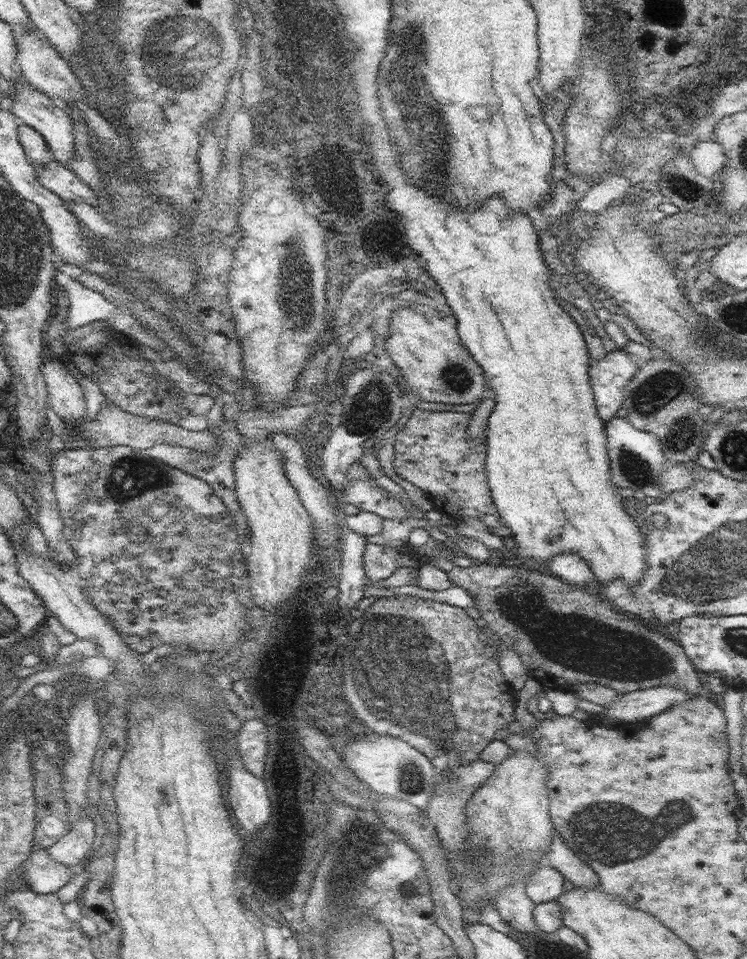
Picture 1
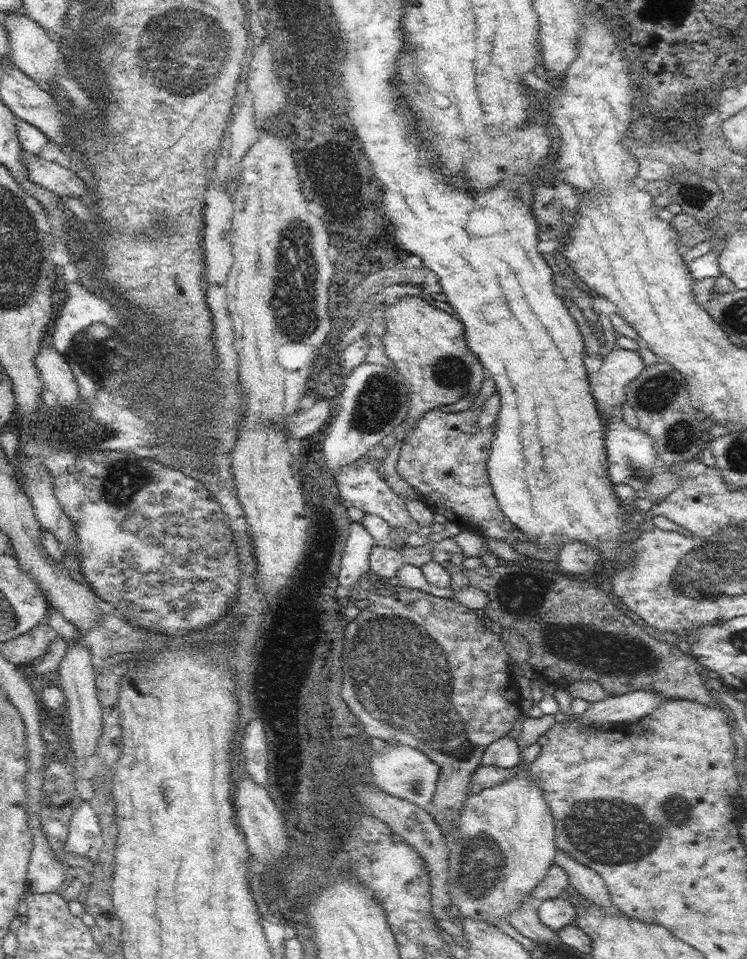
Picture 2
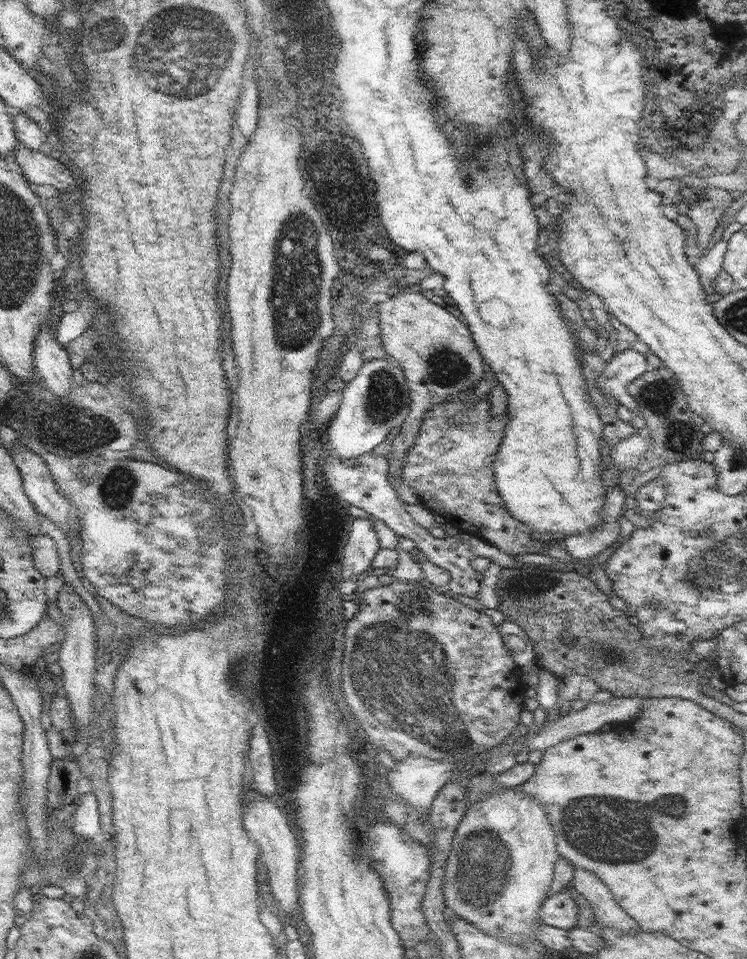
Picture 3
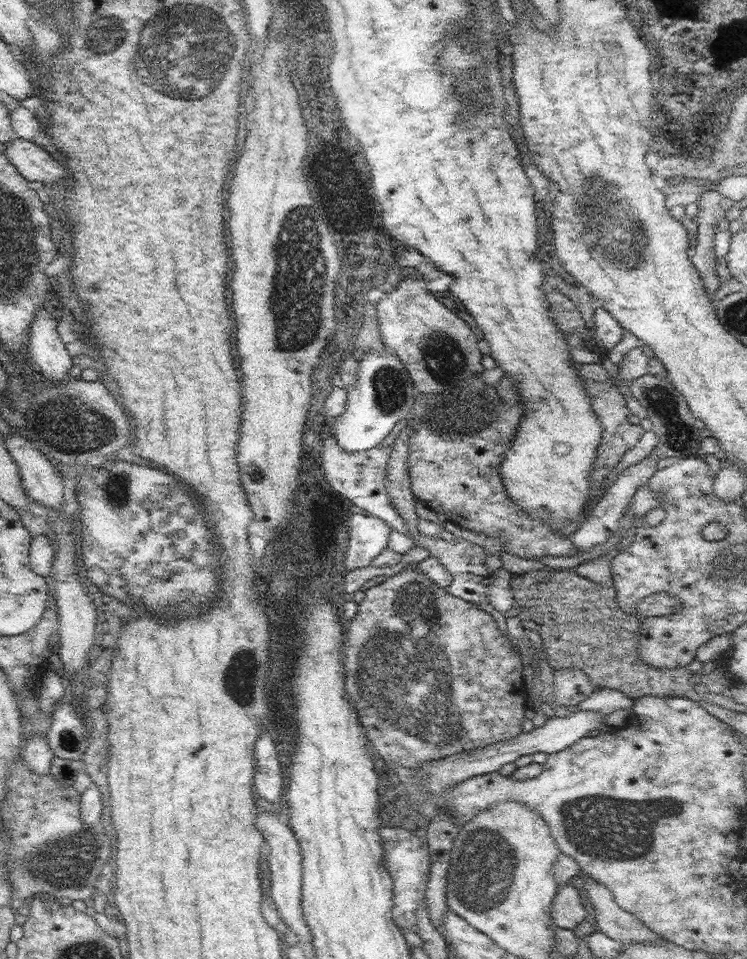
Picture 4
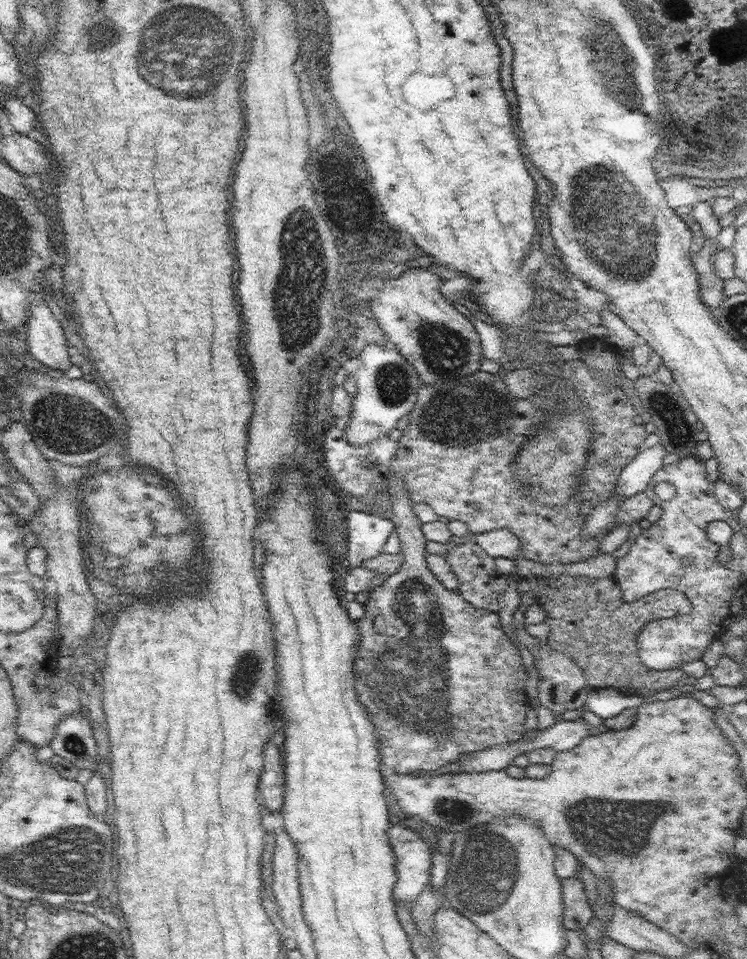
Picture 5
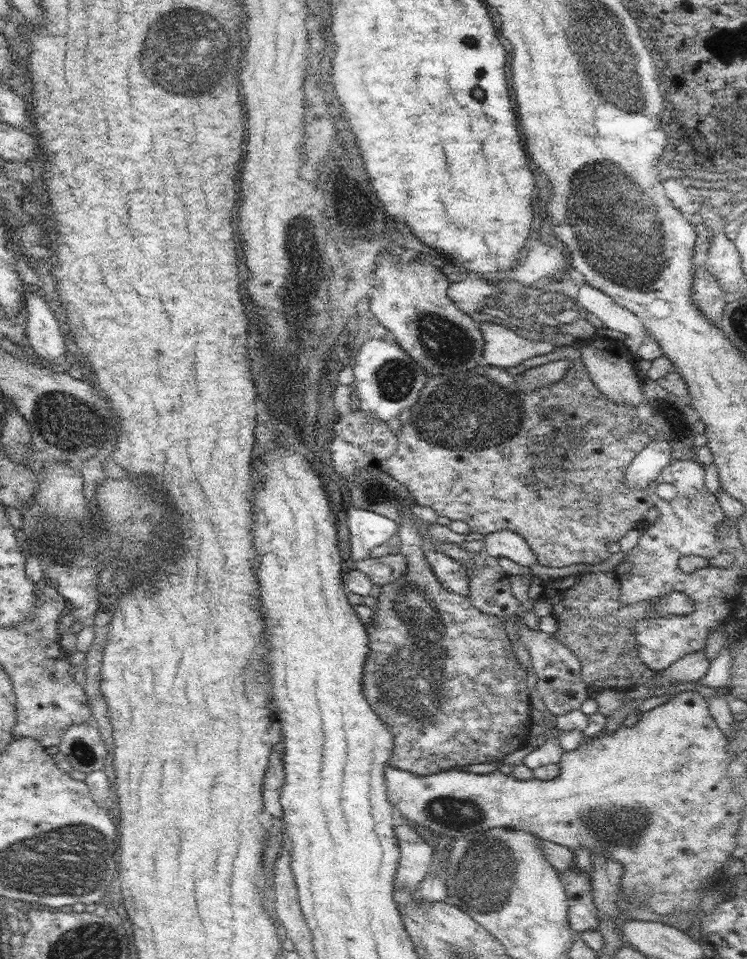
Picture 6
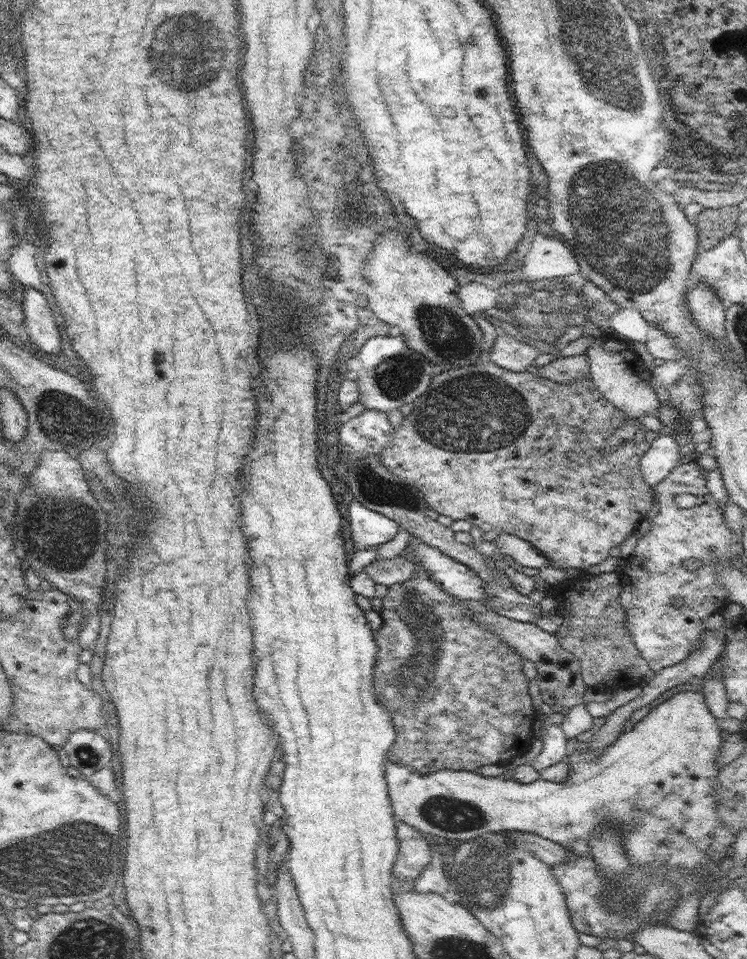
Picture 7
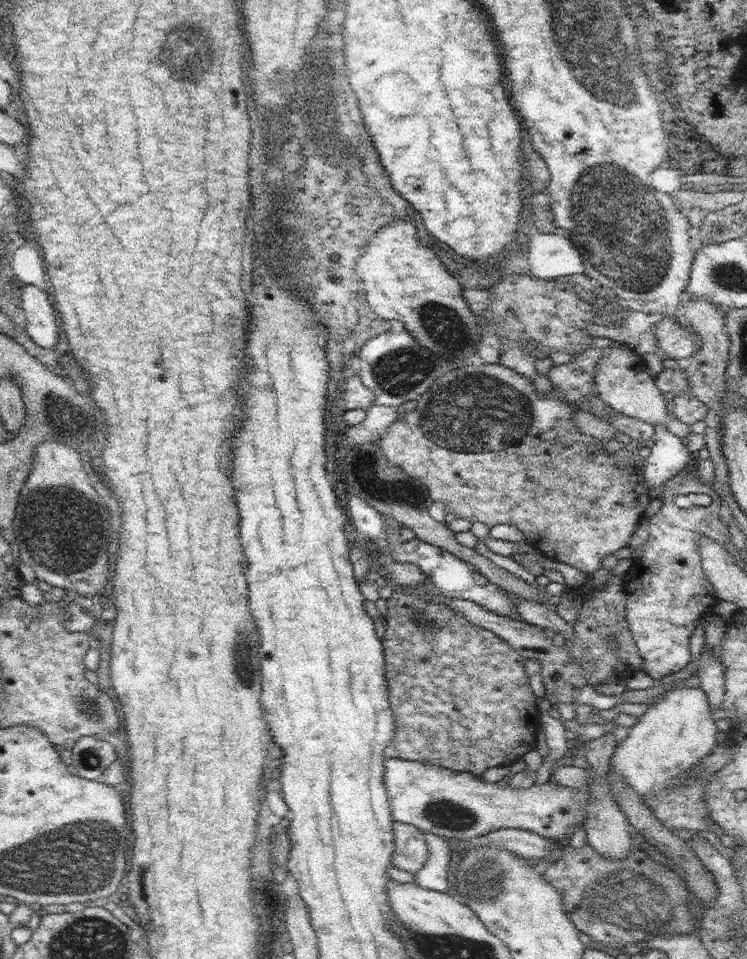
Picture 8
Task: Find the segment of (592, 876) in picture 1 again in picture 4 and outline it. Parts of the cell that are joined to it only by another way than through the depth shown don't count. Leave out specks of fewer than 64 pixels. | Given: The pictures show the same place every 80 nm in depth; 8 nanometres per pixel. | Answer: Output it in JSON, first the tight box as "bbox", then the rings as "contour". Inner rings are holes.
{"bbox":[576,871,661,942],"contour":[[[582,871],[576,882],[581,891],[588,892],[597,918],[597,928],[610,938],[621,942],[659,942],[661,936],[650,930],[631,912],[622,910],[615,901],[613,892]]]}

